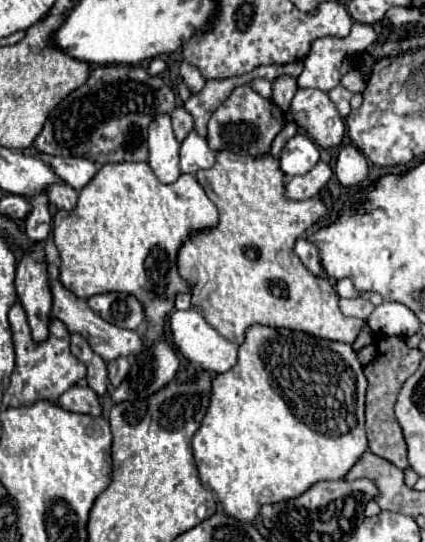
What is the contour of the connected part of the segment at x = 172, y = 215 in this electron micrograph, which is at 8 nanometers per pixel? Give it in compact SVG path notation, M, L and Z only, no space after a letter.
M123 162L123 164L105 164L95 174L93 182L89 182L89 186L85 186L85 190L79 192L77 210L65 214L65 218L59 220L59 226L53 226L53 238L61 258L59 278L67 290L73 290L73 294L77 294L81 300L105 292L125 292L135 296L145 310L147 330L141 338L143 350L135 356L135 362L131 362L131 370L127 378L111 394L113 402L149 398L149 394L161 390L167 382L173 380L179 368L179 358L171 342L171 332L165 328L169 314L175 310L175 296L191 292L191 284L185 278L181 278L177 270L177 252L195 232L215 228L217 218L219 214L215 204L207 198L205 190L201 188L195 176L183 174L173 186L165 186L157 180L149 164Z

